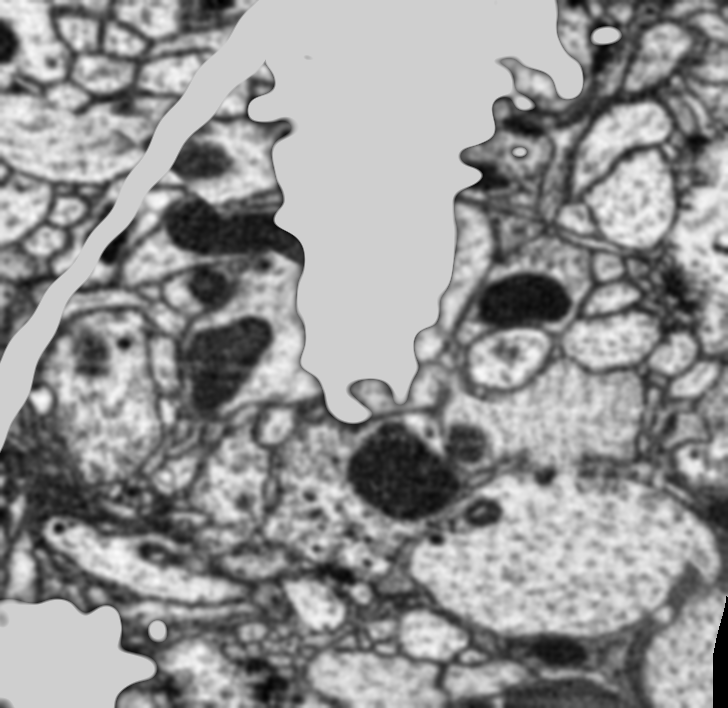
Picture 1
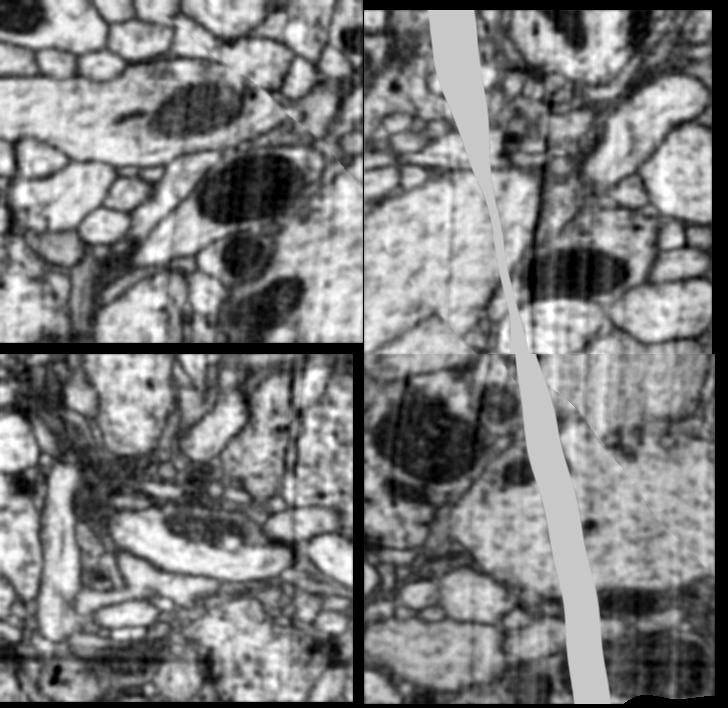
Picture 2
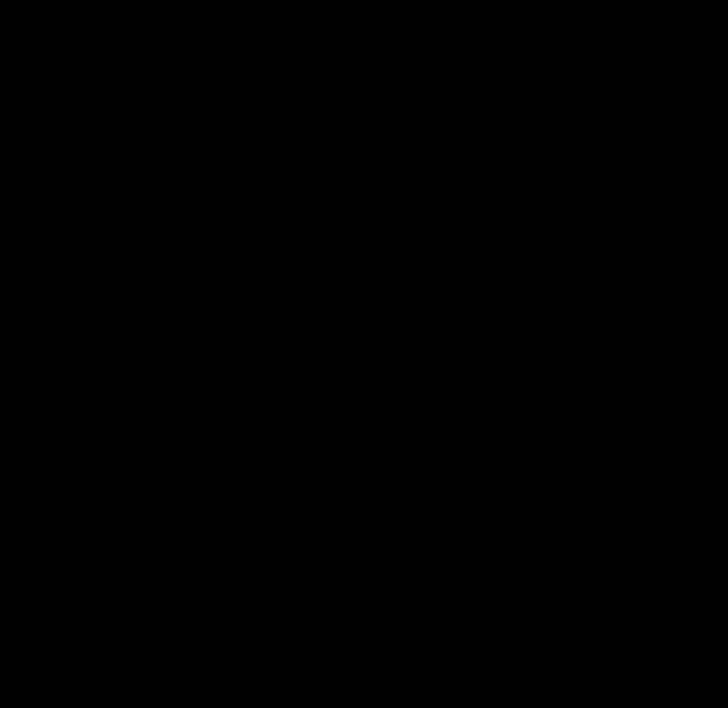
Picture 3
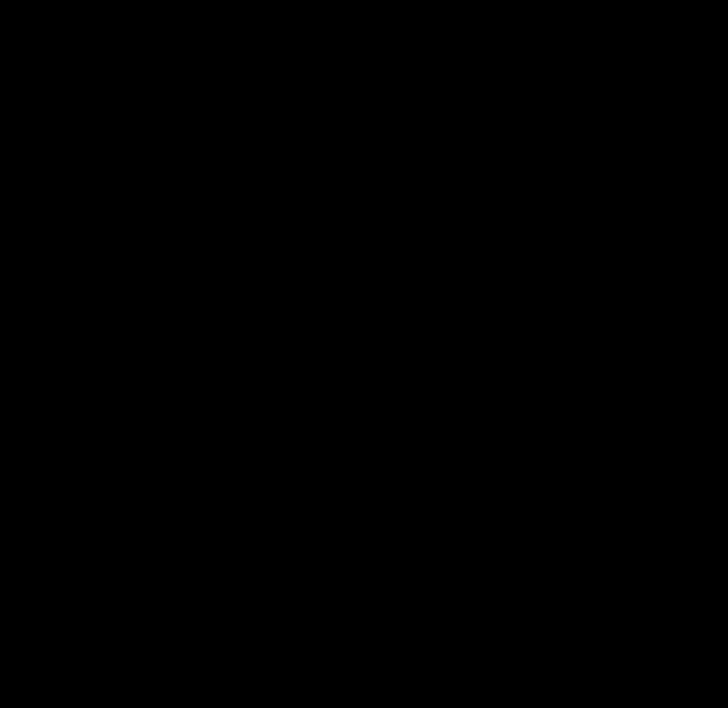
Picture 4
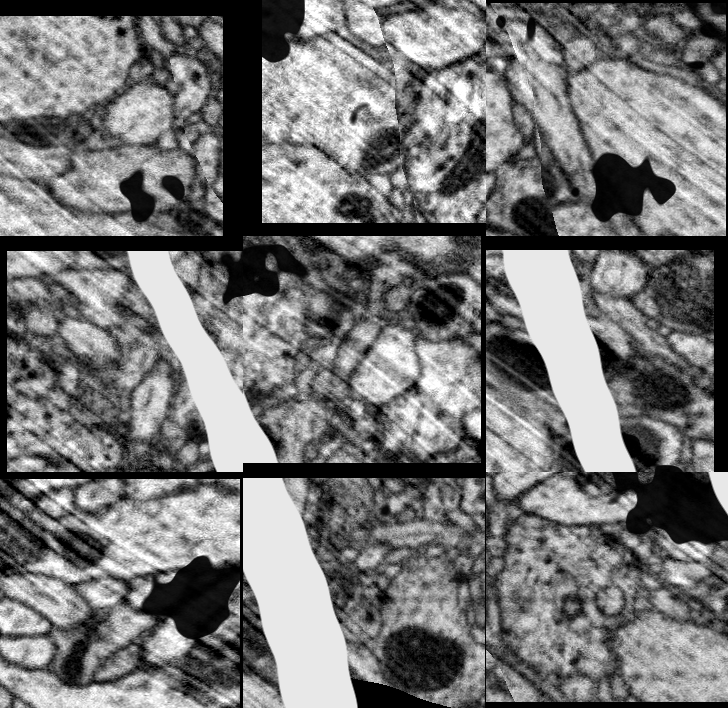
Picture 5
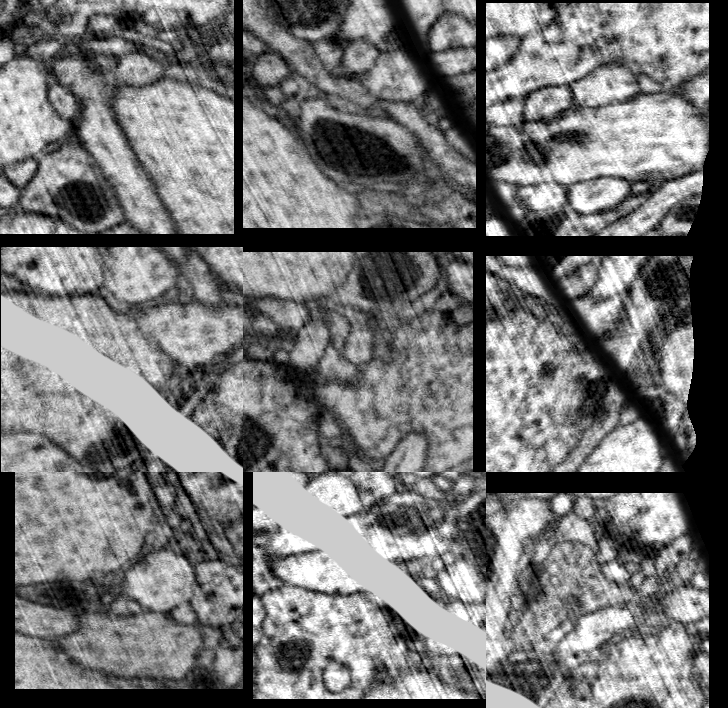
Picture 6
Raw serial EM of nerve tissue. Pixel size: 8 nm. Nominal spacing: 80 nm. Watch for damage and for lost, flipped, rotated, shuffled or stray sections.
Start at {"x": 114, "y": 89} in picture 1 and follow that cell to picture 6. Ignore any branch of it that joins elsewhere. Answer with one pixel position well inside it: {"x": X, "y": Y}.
{"x": 457, "y": 61}

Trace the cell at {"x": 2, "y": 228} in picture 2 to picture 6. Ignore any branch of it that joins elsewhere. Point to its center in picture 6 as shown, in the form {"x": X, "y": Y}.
{"x": 686, "y": 218}

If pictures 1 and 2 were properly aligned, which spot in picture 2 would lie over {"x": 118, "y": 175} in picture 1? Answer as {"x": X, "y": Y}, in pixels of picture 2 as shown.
{"x": 172, "y": 155}

